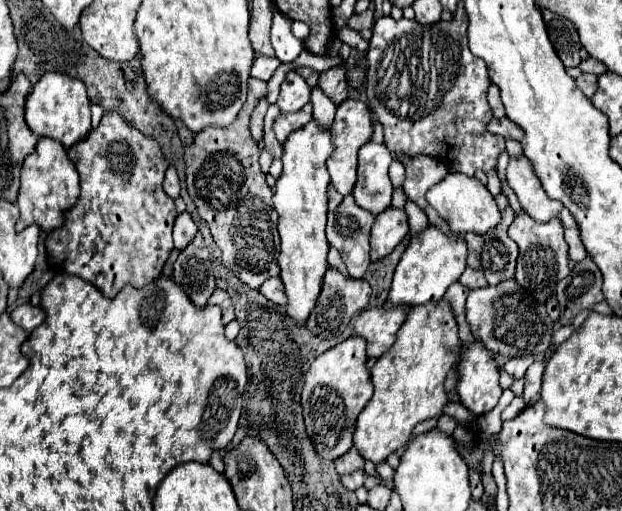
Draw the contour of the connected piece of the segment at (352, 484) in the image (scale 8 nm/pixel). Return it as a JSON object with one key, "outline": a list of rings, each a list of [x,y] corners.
{"outline":[[[357,470],[357,472],[353,472],[353,474],[341,476],[341,484],[343,484],[347,490],[357,490],[359,486],[363,486],[363,482],[365,482],[363,470]]]}

